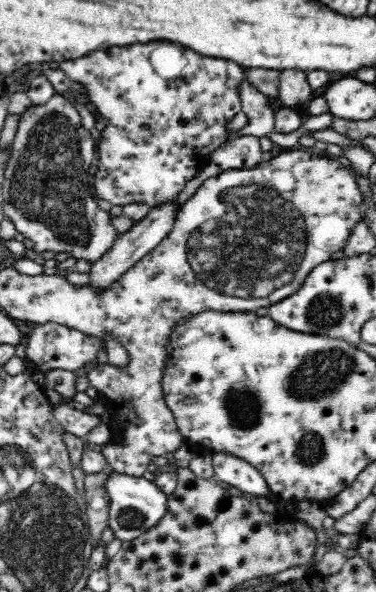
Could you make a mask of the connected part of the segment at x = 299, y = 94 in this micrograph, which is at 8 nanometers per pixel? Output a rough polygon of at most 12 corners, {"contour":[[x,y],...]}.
{"contour":[[281,70],[279,96],[284,106],[310,102],[314,91],[306,72]]}

